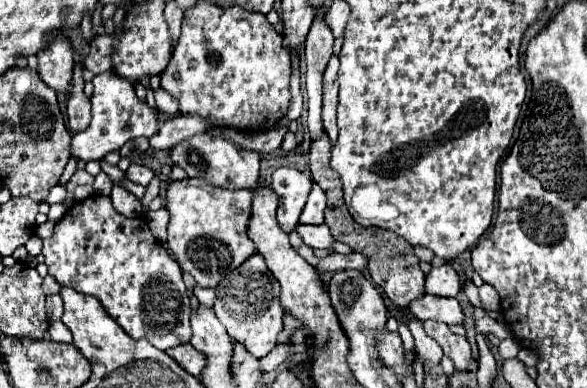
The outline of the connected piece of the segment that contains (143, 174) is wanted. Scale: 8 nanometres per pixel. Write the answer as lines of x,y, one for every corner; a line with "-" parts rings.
131,163
129,169
125,171
125,177
131,179
133,183
139,183
139,185
149,185
149,181
151,181
153,175
155,175
155,173
153,173
149,167
139,165
139,163

